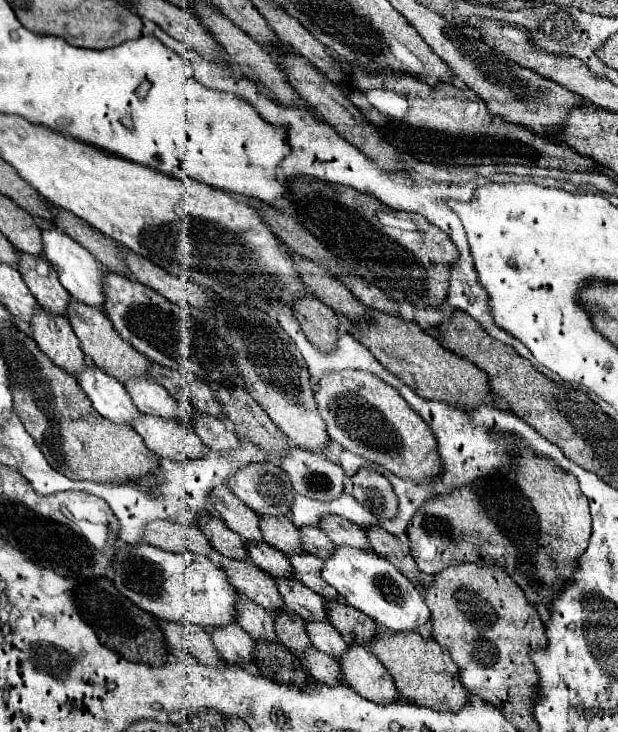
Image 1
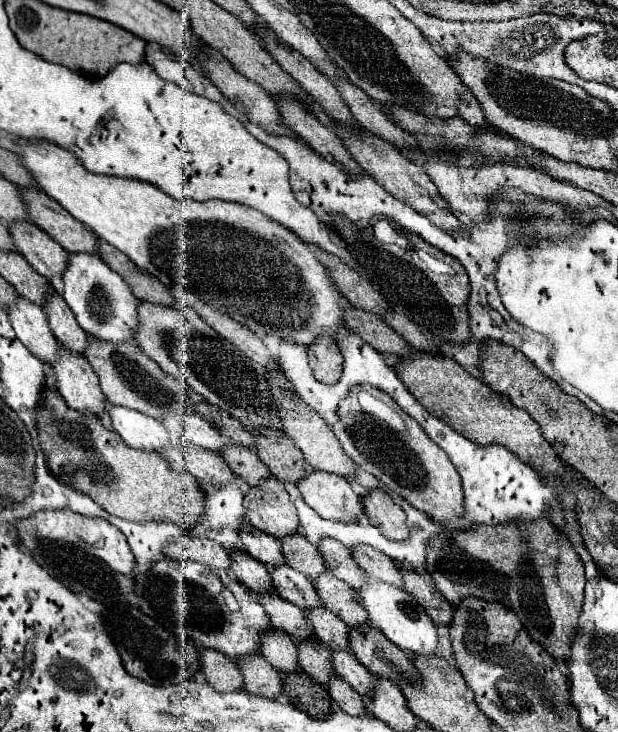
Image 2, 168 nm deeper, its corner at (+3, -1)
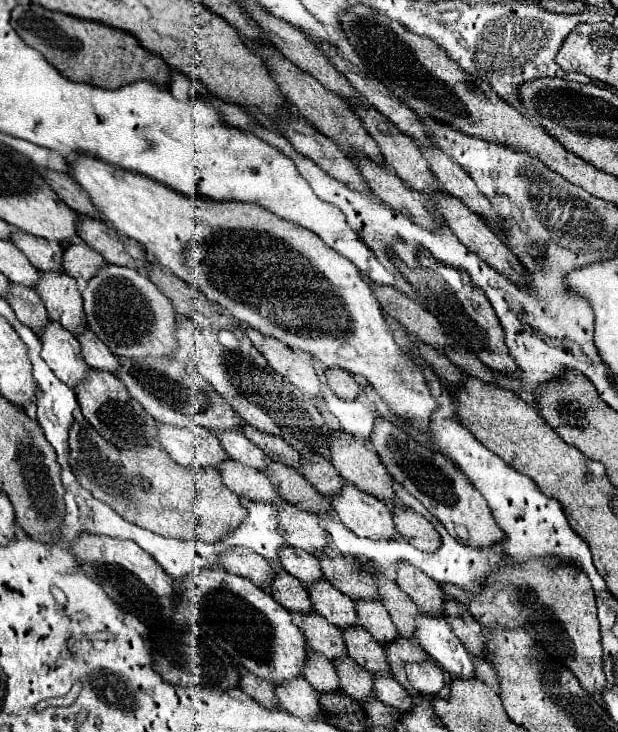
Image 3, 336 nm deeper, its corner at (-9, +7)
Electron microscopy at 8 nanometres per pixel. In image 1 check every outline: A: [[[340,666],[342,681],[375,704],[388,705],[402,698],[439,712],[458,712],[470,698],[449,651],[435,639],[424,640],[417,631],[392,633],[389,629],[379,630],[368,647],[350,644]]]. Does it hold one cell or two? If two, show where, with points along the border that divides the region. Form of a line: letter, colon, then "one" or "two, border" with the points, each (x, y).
A: two, border (368, 647), (392, 678), (401, 697)

